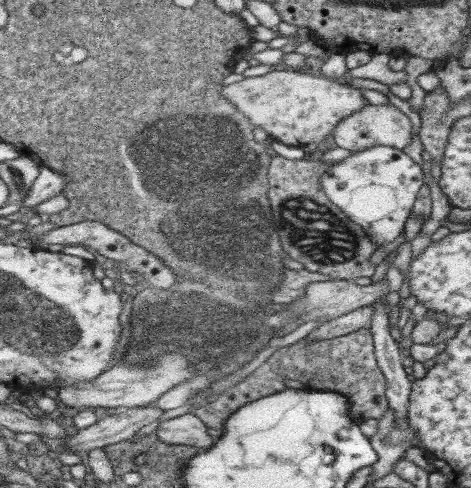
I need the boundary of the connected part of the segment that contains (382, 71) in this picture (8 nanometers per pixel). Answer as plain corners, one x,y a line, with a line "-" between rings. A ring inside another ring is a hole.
373,54
369,63
350,70
352,78
370,79
387,86
396,83
406,83
408,74
404,71
393,71
389,68
388,62
391,59
387,54

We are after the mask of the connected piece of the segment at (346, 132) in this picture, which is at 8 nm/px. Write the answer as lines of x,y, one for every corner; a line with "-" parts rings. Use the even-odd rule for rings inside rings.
367,104
358,113
344,118
333,133
336,146
358,152
372,148
373,146
391,146
402,150
411,143
411,121
394,105
372,105

